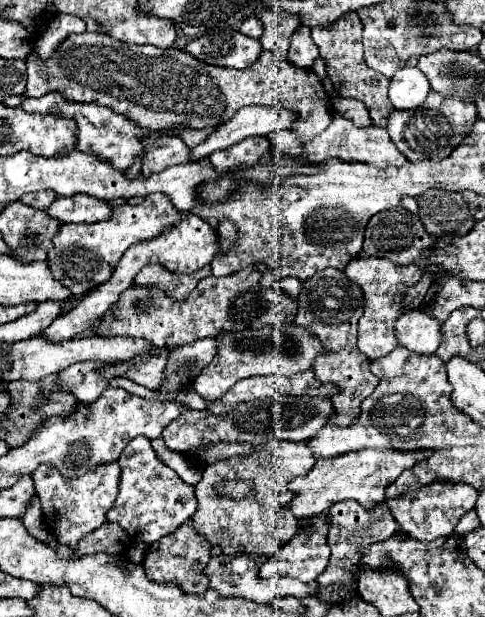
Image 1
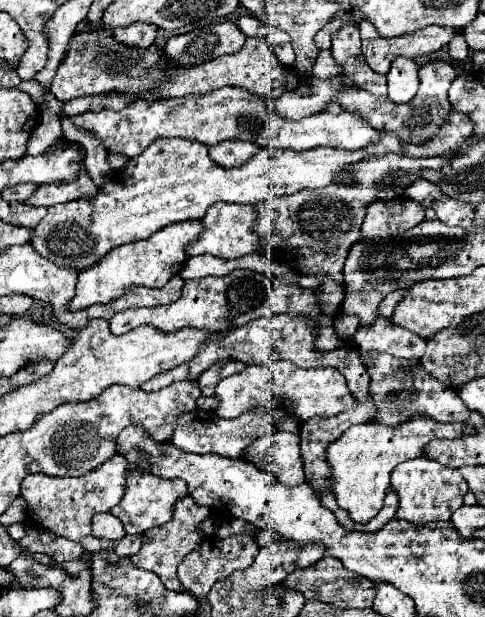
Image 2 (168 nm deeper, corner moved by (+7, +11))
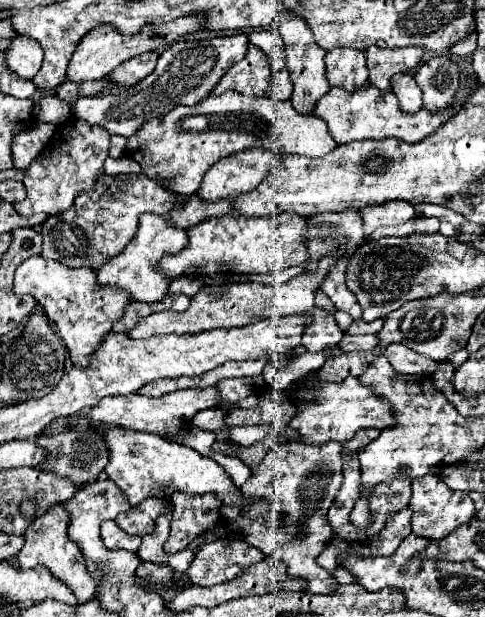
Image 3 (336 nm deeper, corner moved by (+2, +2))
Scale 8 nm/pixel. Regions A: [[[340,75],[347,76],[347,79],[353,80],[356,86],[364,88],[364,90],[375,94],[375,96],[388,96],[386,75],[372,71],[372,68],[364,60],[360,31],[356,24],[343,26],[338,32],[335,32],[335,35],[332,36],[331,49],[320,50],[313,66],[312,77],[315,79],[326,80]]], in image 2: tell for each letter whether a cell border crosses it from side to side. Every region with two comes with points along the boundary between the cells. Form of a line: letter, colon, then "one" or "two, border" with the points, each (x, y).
A: two, border (330, 49), (332, 57), (343, 69), (342, 74)

